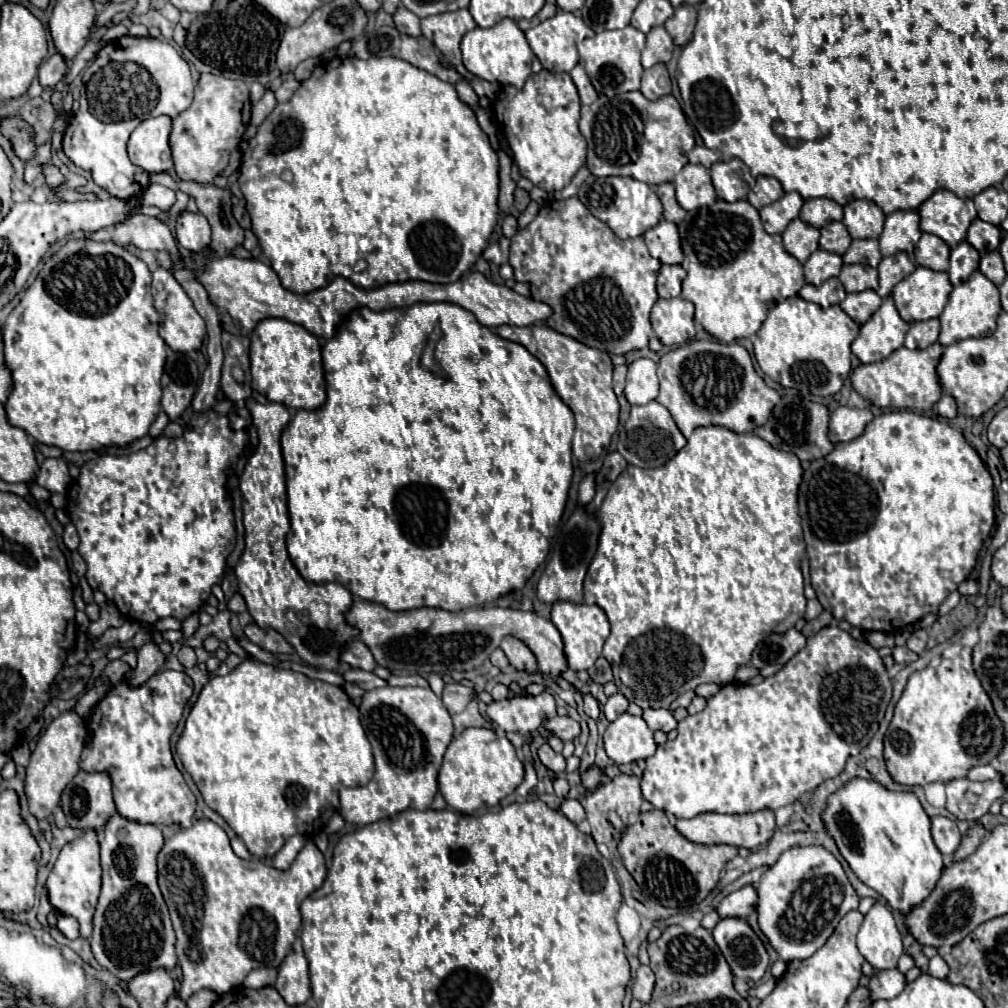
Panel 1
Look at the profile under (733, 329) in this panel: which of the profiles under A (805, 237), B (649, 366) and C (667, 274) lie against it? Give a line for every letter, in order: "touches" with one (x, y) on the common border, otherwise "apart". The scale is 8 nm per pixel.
A: touches (788, 251)
B: apart
C: touches (683, 279)

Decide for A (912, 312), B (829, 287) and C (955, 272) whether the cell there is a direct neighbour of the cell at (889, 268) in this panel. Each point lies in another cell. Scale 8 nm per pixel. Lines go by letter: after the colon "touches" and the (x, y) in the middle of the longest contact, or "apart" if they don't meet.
A: touches (902, 279)
B: apart
C: apart

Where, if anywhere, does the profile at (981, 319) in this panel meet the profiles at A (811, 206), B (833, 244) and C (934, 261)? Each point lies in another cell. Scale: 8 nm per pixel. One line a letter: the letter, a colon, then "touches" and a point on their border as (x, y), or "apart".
A: apart
B: apart
C: apart

